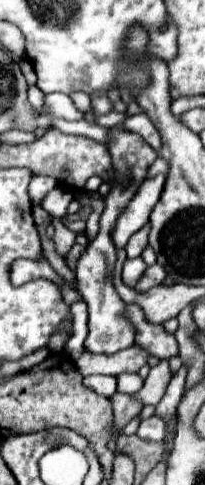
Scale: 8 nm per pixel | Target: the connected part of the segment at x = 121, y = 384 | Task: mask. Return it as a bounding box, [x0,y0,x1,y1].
[118,373,142,393]

